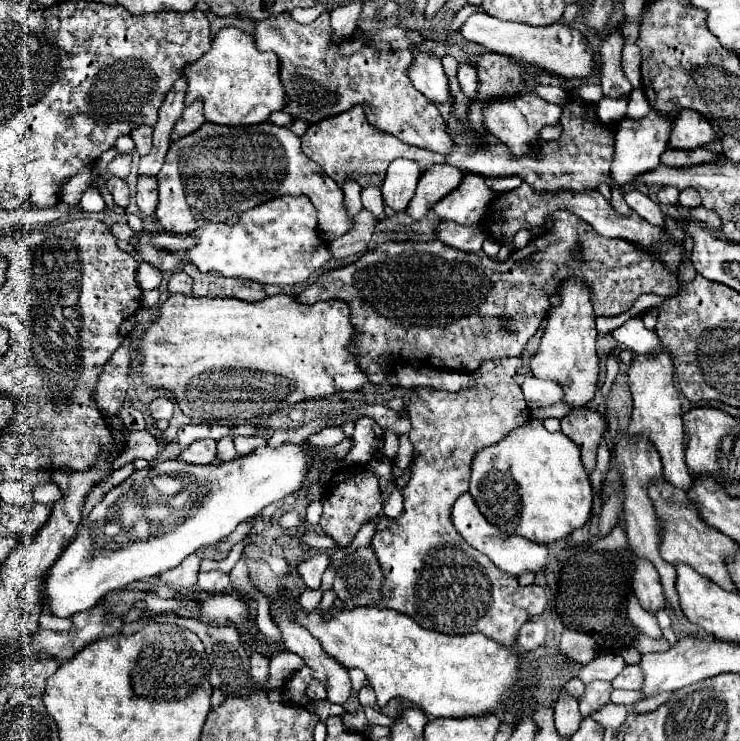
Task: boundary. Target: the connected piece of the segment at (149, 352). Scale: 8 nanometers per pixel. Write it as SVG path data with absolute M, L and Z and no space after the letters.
M169 295L169 299L161 305L161 309L157 311L157 319L151 323L151 327L145 331L143 341L141 341L141 351L143 351L143 363L141 363L141 375L145 379L145 385L157 387L157 389L171 389L177 397L177 403L181 407L181 411L185 415L189 415L191 419L199 421L199 423L247 423L249 419L261 417L261 415L271 415L277 411L283 411L299 401L305 399L319 399L319 397L329 397L335 395L339 391L359 391L361 387L365 387L369 383L367 375L361 371L359 363L357 363L357 355L355 355L355 345L357 345L357 331L353 329L353 323L349 319L349 303L339 301L339 299L331 299L331 301L317 301L313 305L305 305L301 301L297 301L291 295L273 295L273 297L265 297L263 301L241 301L241 299L221 299L221 297L189 297L189 295Z

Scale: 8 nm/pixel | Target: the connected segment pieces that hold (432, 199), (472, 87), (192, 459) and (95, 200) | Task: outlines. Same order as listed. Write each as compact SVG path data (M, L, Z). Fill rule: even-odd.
M433 165L429 167L417 185L417 191L407 207L407 213L413 219L423 219L425 213L445 195L449 195L465 179L465 171L451 165Z
M459 65L457 79L459 79L459 85L461 85L465 99L475 101L479 97L479 79L477 79L475 67L473 65Z
M197 439L183 453L181 459L195 465L209 465L217 459L217 441L213 439Z
M89 187L83 193L83 197L79 201L79 207L81 207L83 213L97 213L97 211L103 211L105 209L105 201L103 201L103 197L101 197L101 193L97 189Z

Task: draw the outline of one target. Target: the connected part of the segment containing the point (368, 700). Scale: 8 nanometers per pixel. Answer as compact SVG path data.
M363 687L361 691L359 691L359 703L363 705L363 707L367 707L367 705L371 705L373 709L379 709L379 705L377 705L377 697L375 697L375 691L371 689L371 687Z

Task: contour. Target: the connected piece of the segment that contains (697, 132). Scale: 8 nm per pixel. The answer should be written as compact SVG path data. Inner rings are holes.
M683 109L677 115L677 121L673 125L669 147L675 149L697 149L717 139L717 133L713 131L711 123L693 109Z

